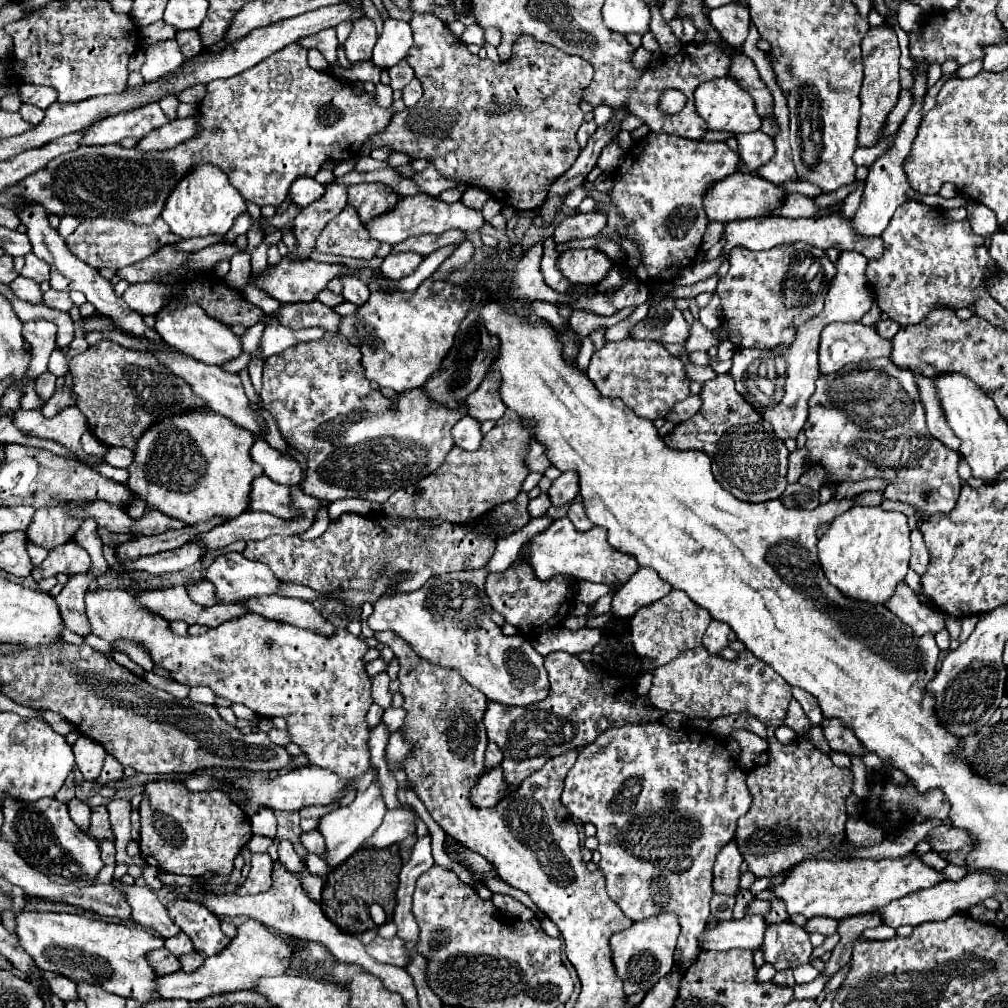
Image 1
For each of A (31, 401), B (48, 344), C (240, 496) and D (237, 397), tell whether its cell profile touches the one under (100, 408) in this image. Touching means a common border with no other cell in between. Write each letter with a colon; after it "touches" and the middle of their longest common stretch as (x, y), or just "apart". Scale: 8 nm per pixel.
A: apart
B: apart
C: touches (167, 417)
D: touches (181, 378)

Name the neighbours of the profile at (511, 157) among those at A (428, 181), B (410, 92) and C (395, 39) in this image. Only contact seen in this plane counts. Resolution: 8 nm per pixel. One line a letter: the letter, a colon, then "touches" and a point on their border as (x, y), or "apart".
A: touches (442, 174)
B: touches (422, 91)
C: touches (412, 41)

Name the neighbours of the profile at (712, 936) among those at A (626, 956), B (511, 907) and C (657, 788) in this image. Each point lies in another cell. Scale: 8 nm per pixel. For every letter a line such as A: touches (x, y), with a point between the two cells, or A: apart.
A: apart
B: apart
C: touches (697, 939)

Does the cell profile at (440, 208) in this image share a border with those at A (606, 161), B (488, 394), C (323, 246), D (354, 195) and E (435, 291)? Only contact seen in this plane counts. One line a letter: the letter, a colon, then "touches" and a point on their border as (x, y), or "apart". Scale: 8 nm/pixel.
A: apart
B: apart
C: touches (371, 235)
D: touches (386, 212)
E: apart

